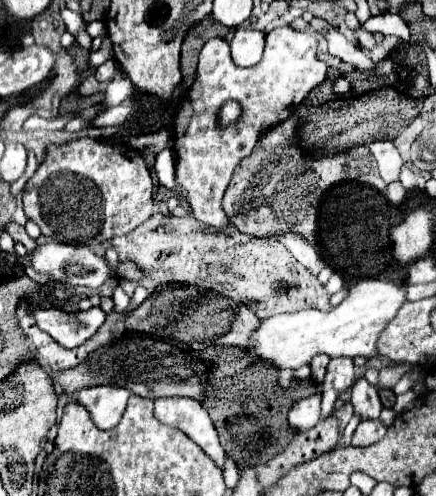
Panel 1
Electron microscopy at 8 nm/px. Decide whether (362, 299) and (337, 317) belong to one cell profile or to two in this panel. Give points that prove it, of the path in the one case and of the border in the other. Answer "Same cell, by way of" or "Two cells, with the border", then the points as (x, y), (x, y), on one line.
Same cell, by way of (349, 308)

